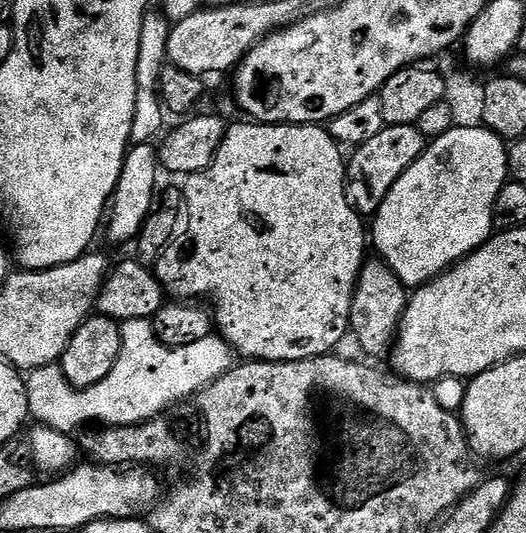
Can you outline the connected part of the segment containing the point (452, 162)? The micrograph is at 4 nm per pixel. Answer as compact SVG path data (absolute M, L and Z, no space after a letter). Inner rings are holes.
M456 126L448 130L445 134L441 134L437 139L430 141L424 147L421 158L417 158L417 162L413 162L413 166L409 166L409 170L405 170L405 174L401 174L401 178L397 178L397 182L393 182L393 190L389 190L389 194L385 198L385 202L381 202L381 206L375 211L373 219L369 224L369 236L373 241L373 248L377 251L378 259L384 260L391 267L393 272L397 274L397 278L401 278L401 282L408 290L414 290L427 284L435 277L452 268L460 260L464 260L470 252L476 252L486 240L491 239L493 235L493 206L497 202L497 194L501 194L501 186L508 183L509 180L509 148L503 139L497 134L493 134L488 128L481 127L477 129L469 129L466 126Z

